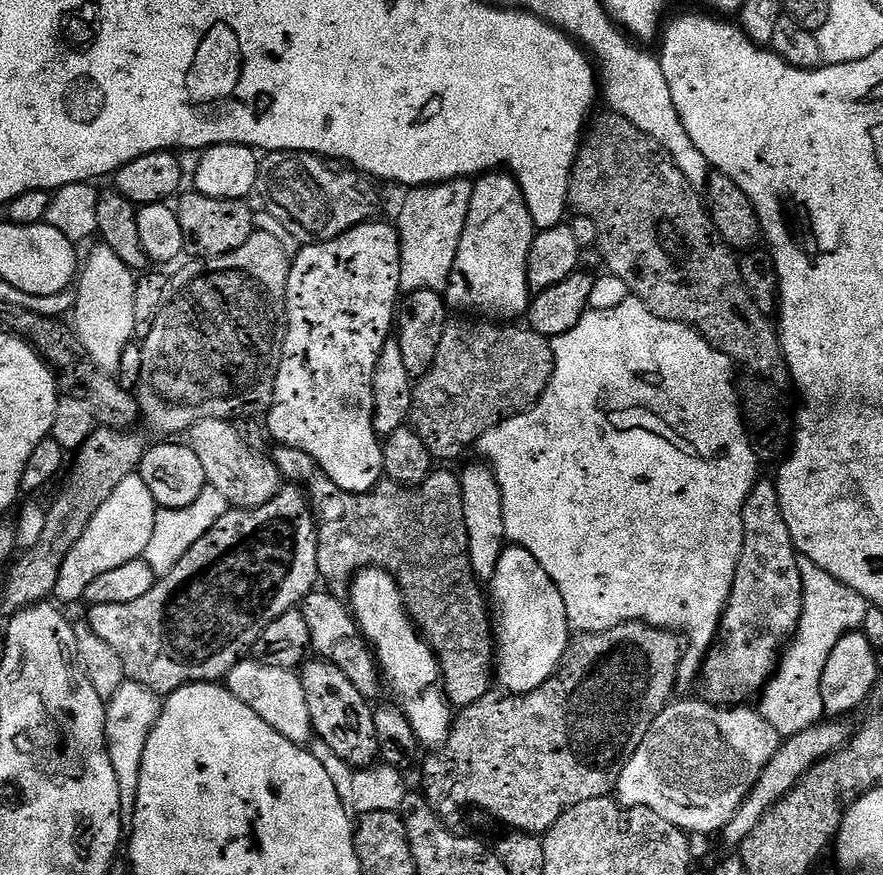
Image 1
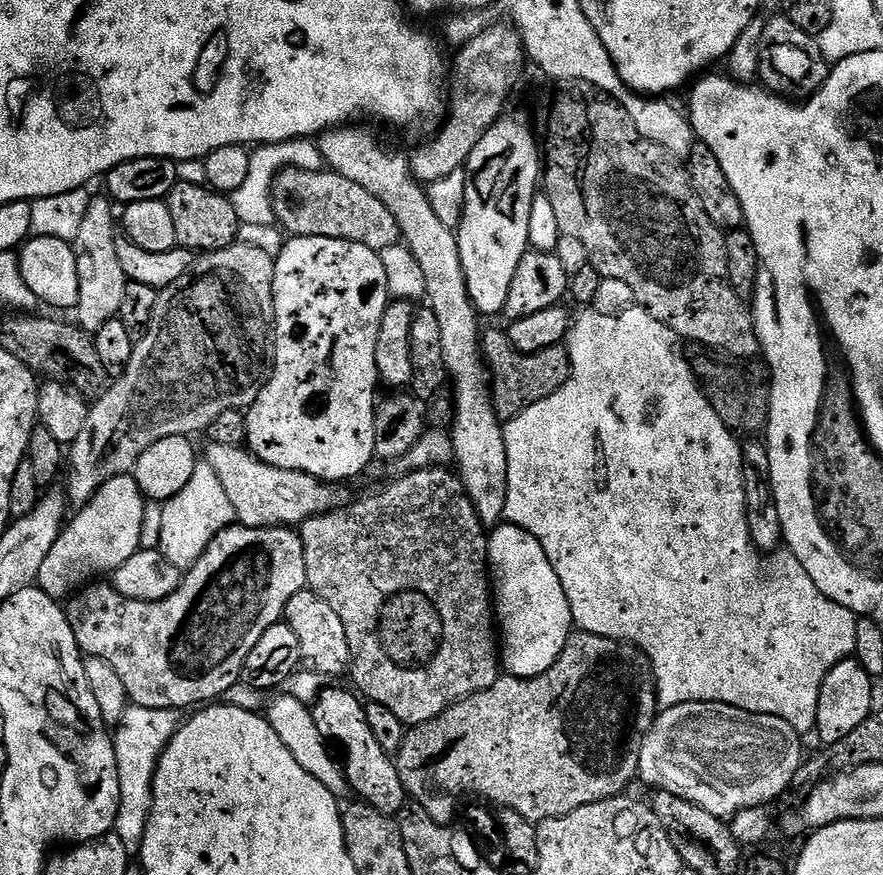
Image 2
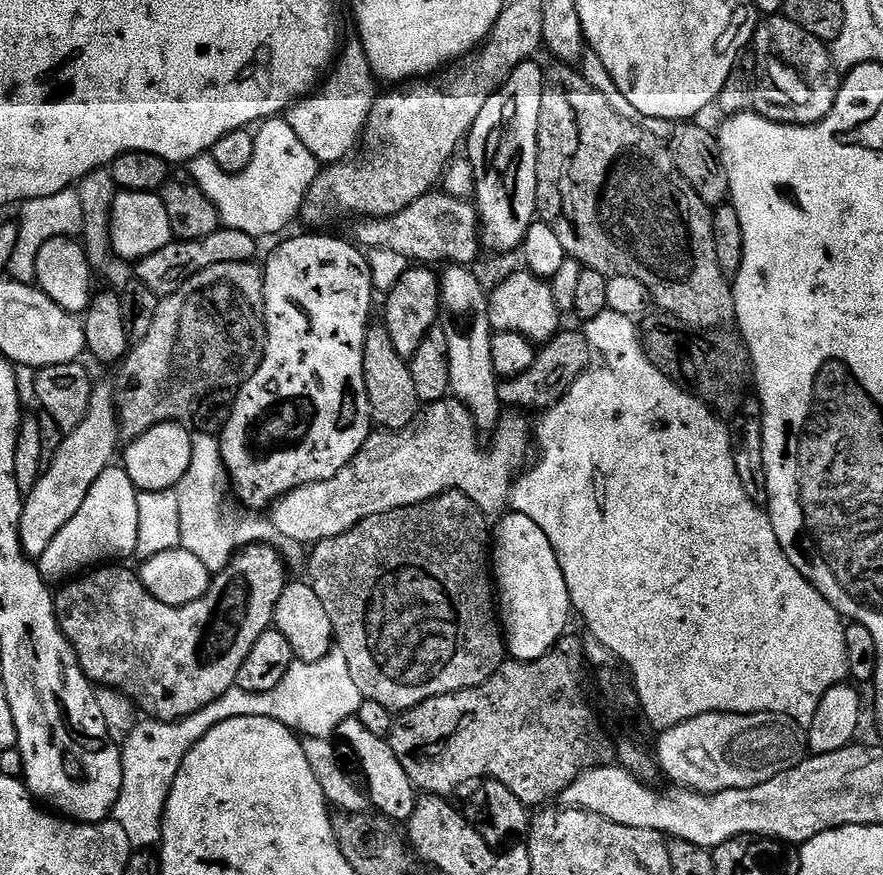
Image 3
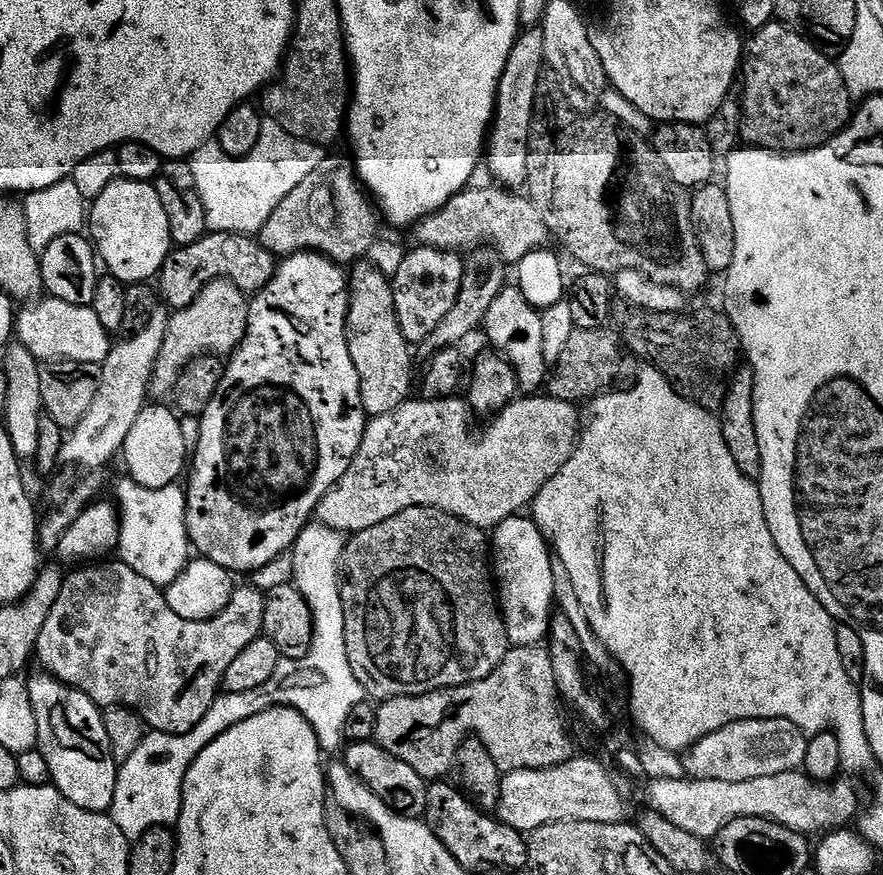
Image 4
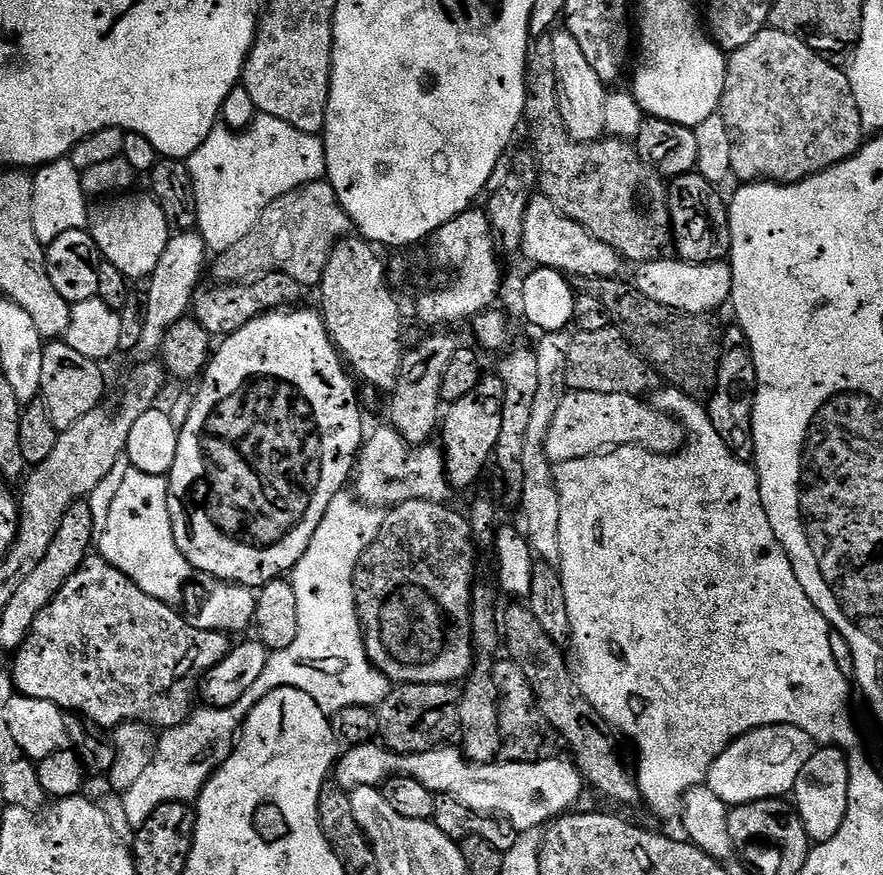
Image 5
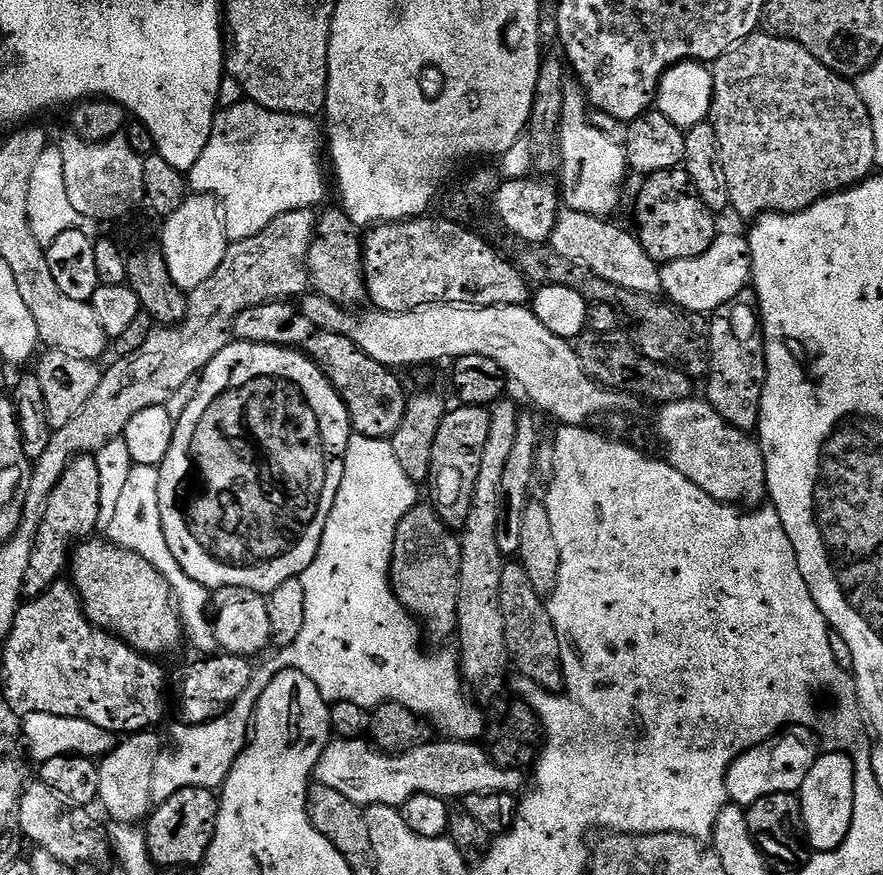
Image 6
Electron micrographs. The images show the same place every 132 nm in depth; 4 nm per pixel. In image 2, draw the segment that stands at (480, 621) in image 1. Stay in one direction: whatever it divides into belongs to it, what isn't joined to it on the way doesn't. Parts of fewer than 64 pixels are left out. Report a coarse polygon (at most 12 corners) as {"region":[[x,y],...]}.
{"region":[[417,468],[299,525],[404,725],[502,675],[484,524]]}

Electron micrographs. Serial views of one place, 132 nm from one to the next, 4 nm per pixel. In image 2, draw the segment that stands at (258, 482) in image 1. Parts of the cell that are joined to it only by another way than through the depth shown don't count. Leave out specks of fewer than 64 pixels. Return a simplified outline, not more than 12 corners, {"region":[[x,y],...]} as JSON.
{"region":[[243,447],[206,462],[245,528],[286,528],[333,507],[327,483]]}

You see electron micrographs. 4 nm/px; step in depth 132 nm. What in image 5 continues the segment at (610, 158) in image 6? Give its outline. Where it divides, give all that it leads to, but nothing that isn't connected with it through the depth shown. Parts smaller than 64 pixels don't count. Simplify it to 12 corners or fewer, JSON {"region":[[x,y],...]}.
{"region":[[568,31],[552,38],[558,104],[574,140],[606,132],[606,81]]}

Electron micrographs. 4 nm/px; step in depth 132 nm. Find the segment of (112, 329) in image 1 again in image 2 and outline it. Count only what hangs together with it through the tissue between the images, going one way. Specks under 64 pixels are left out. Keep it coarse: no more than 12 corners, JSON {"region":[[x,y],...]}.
{"region":[[92,196],[71,241],[75,323],[89,334],[120,315],[130,281],[118,263],[118,216]]}

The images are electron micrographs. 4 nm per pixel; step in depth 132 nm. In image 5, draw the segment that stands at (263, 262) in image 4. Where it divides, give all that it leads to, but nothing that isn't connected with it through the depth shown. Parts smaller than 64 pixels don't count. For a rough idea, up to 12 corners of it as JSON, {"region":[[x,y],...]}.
{"region":[[290,274],[201,287],[194,318],[214,338],[301,303]]}

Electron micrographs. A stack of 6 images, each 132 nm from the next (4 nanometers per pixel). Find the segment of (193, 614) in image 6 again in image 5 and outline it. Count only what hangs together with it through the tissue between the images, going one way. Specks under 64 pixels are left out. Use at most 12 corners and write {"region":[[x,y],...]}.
{"region":[[129,467],[98,554],[163,604],[194,576],[168,478]]}

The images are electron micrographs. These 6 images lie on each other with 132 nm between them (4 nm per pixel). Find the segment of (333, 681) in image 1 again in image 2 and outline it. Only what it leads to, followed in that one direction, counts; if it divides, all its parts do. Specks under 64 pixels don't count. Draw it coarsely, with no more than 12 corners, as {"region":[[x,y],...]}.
{"region":[[325,687],[310,708],[344,747],[349,789],[395,817],[406,803],[393,757],[355,691]]}

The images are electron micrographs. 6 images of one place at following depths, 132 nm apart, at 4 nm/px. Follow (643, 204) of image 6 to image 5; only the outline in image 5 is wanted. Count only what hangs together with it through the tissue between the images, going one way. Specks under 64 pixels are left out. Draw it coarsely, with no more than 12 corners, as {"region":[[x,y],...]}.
{"region":[[697,171],[668,184],[674,252],[718,264],[728,204]]}

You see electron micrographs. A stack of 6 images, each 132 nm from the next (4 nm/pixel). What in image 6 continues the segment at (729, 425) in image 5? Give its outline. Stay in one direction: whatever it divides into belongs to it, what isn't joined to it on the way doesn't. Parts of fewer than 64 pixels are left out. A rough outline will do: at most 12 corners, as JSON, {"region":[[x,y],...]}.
{"region":[[751,291],[711,313],[706,399],[760,422],[764,331]]}

